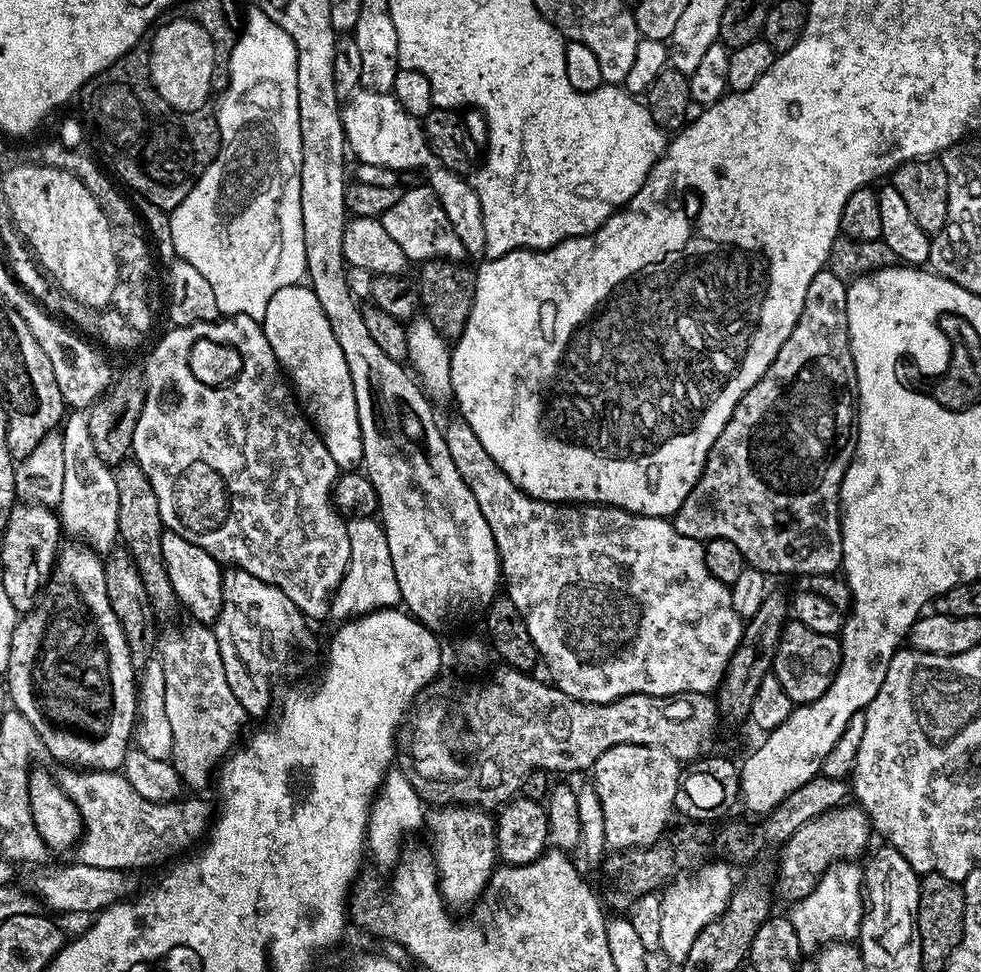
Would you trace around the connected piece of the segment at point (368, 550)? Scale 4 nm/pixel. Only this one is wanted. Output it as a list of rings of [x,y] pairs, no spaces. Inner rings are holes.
[[[374,518],[348,520],[347,533],[351,560],[331,601],[330,616],[336,622],[346,622],[380,608],[397,607],[401,603],[401,591],[398,590],[398,580],[394,575],[383,525]]]

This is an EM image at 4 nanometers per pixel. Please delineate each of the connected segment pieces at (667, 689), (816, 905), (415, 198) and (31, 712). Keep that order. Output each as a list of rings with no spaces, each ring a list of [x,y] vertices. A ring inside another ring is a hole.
[[[453,418],[446,424],[446,439],[450,458],[454,458],[454,466],[458,466],[458,474],[462,474],[462,482],[470,486],[470,494],[474,494],[474,502],[478,502],[478,510],[482,510],[482,518],[490,525],[490,534],[494,534],[496,549],[500,555],[502,576],[506,581],[506,594],[513,600],[522,618],[525,619],[526,629],[530,638],[539,652],[542,664],[548,667],[551,683],[562,689],[570,698],[581,700],[584,704],[609,704],[637,692],[638,694],[650,694],[651,696],[676,696],[680,692],[689,692],[691,688],[706,688],[709,693],[715,693],[720,687],[727,670],[731,656],[740,645],[743,638],[745,621],[734,610],[732,601],[732,589],[723,584],[707,569],[704,557],[705,545],[694,538],[686,538],[686,534],[678,534],[674,530],[671,519],[662,516],[638,516],[635,512],[627,512],[625,508],[609,508],[594,504],[582,504],[573,506],[568,502],[553,502],[551,500],[535,500],[530,494],[526,494],[486,454],[482,442],[478,442],[474,430],[466,421]]]
[[[856,862],[831,864],[822,874],[818,886],[806,894],[806,898],[791,905],[790,919],[794,934],[798,934],[801,953],[815,954],[821,947],[833,942],[852,942],[860,935],[860,923],[864,917],[864,868]]]
[[[428,186],[422,188],[408,188],[402,194],[400,202],[386,210],[379,217],[382,226],[386,226],[386,234],[402,246],[409,261],[423,262],[426,260],[451,260],[460,262],[465,259],[466,253],[450,224],[450,219],[442,208],[441,202]]]
[[[83,542],[68,543],[65,543],[59,550],[55,567],[52,568],[43,585],[39,604],[29,612],[23,613],[16,621],[16,629],[12,635],[12,645],[10,646],[10,662],[6,673],[8,692],[12,695],[11,707],[24,715],[26,722],[30,722],[42,748],[45,748],[56,759],[61,760],[64,766],[71,766],[76,770],[114,772],[123,769],[124,759],[134,740],[136,705],[138,703],[138,671],[131,665],[126,636],[123,634],[122,626],[119,625],[117,615],[111,610],[110,598],[107,597],[104,560]]]

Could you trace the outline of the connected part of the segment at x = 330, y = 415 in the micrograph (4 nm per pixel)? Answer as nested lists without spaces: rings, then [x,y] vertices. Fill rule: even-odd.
[[[299,283],[278,290],[278,294],[270,298],[270,306],[266,306],[266,318],[262,325],[266,339],[273,347],[277,361],[286,373],[300,407],[324,440],[326,450],[330,450],[330,458],[334,458],[337,469],[355,469],[363,461],[364,451],[362,430],[358,422],[358,406],[354,402],[354,382],[350,382],[350,366],[346,366],[342,346],[338,346],[338,338],[334,338],[334,330],[330,328],[330,322],[311,287]]]

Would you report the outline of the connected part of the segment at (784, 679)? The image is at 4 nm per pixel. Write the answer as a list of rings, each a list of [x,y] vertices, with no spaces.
[[[788,622],[782,628],[771,671],[778,682],[782,682],[782,690],[790,694],[793,705],[809,704],[822,698],[839,668],[840,641],[837,637],[814,634],[814,630],[806,630],[806,626],[795,622]]]

